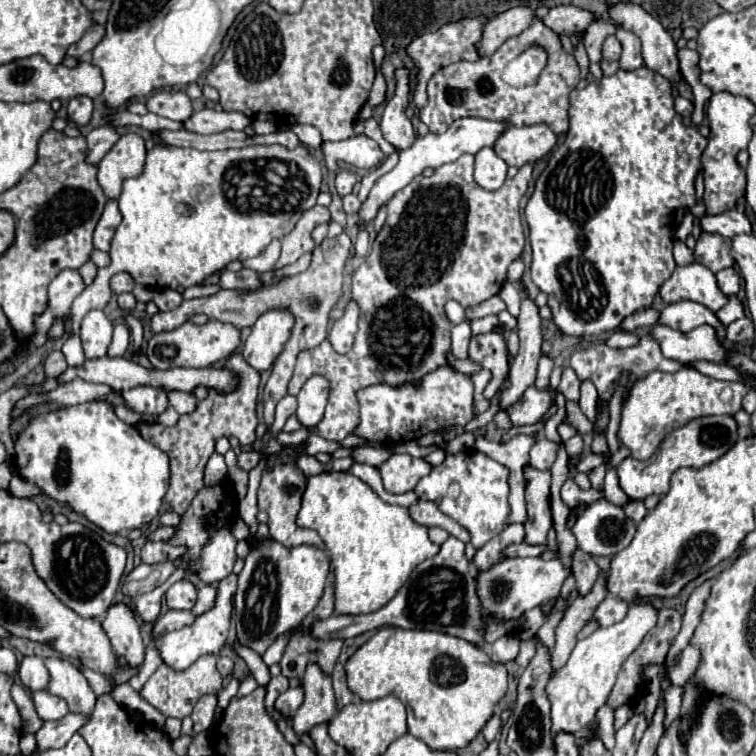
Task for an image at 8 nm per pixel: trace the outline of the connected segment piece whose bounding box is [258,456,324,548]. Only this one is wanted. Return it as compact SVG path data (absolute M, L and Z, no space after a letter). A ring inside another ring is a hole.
M276 456L272 460L268 458L268 464L272 464L272 472L262 474L262 482L260 482L260 488L258 488L258 508L268 512L268 516L270 516L270 520L268 520L270 538L284 544L286 548L296 548L300 544L324 548L324 542L322 542L322 538L318 536L316 530L298 528L296 522L294 522L294 518L300 510L300 498L302 498L302 492L304 492L304 486L306 486L304 474L296 466L290 464L290 456Z

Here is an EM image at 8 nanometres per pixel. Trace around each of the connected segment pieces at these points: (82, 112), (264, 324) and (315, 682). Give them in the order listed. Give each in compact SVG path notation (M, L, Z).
M78 96L68 102L68 118L76 124L88 124L92 116L92 100L88 96Z
M270 310L262 314L244 344L244 360L258 372L268 370L290 338L292 324L294 318L288 310Z
M310 664L304 674L304 704L292 716L296 734L308 734L316 724L326 724L336 714L336 700L330 676L322 674L316 664Z

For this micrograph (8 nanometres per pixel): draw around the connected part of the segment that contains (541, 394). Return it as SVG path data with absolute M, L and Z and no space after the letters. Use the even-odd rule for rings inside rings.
M530 386L522 400L518 400L508 412L514 426L530 426L542 422L544 414L552 406L552 396L548 390L540 390L536 386Z

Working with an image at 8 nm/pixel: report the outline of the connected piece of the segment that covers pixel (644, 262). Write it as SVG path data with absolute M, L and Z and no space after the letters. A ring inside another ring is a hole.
M642 66L636 70L618 70L612 76L602 76L600 80L590 82L584 90L572 90L570 92L570 130L566 132L566 140L562 146L554 148L548 160L546 170L536 180L534 194L530 202L526 204L526 222L530 228L530 244L532 244L532 282L548 294L548 306L552 308L556 326L570 336L598 336L602 332L612 332L620 326L620 322L638 310L646 310L652 306L654 296L658 294L660 284L672 276L676 262L672 256L672 214L678 208L694 206L696 194L694 194L694 180L700 168L700 156L708 144L708 140L696 130L686 128L682 124L682 118L674 112L674 96L672 96L672 84L662 78L660 74L652 72L650 68Z

